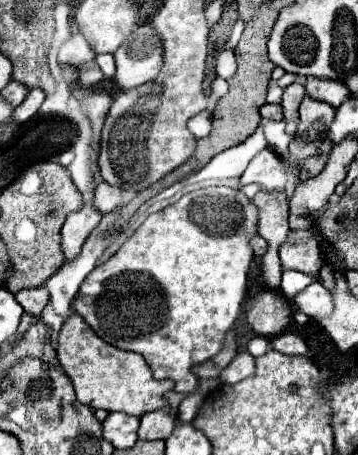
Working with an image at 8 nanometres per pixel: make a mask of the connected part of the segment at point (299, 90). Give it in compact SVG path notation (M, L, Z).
M293 82L285 88L283 92L283 100L281 100L281 106L283 106L283 114L285 114L285 124L287 124L287 132L293 136L295 134L295 128L297 128L297 122L299 122L299 104L305 96L305 88L301 82Z

